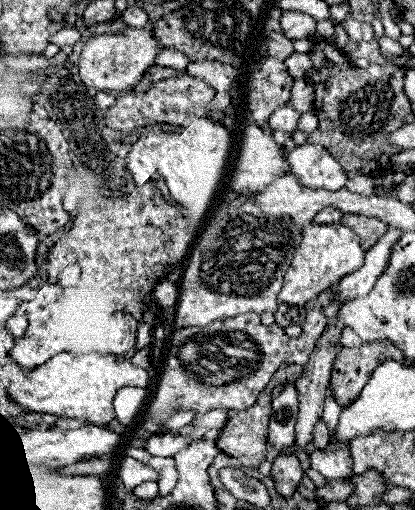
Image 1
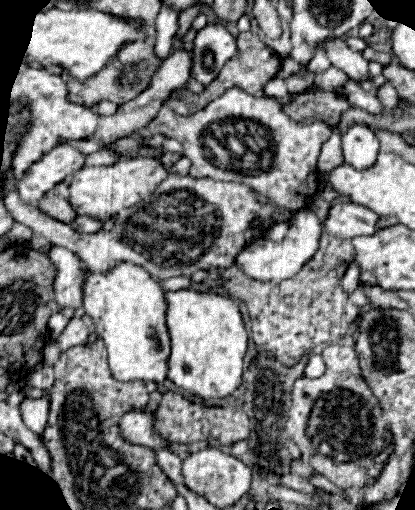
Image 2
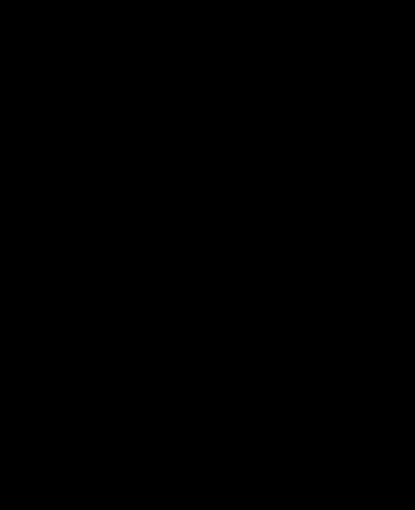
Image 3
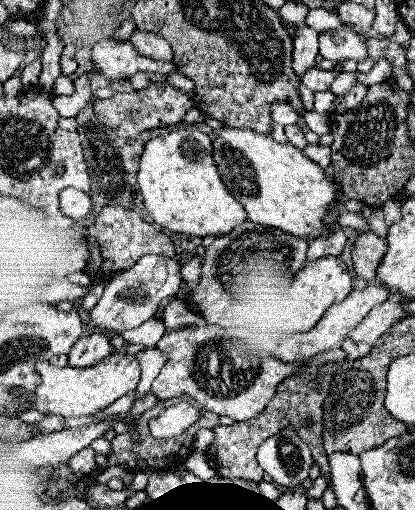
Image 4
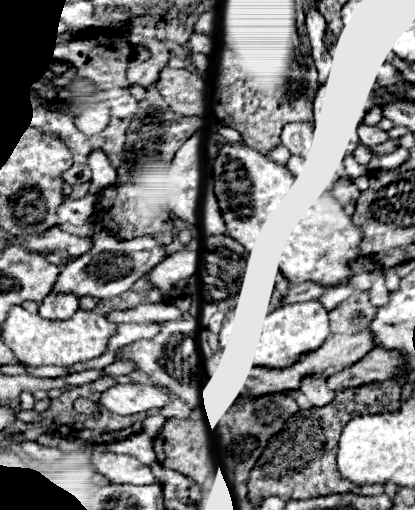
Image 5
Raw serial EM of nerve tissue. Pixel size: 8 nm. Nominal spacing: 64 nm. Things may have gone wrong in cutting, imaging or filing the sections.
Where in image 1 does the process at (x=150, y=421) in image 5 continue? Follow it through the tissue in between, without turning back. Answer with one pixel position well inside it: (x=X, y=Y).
(x=216, y=420)

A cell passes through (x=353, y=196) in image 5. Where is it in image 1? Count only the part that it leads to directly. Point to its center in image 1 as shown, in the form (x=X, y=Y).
(x=310, y=163)

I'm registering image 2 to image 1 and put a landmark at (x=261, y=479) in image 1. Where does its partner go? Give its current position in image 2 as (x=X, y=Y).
(x=251, y=17)

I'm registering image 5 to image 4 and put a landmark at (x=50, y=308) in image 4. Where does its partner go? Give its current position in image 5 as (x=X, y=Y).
(x=35, y=251)

